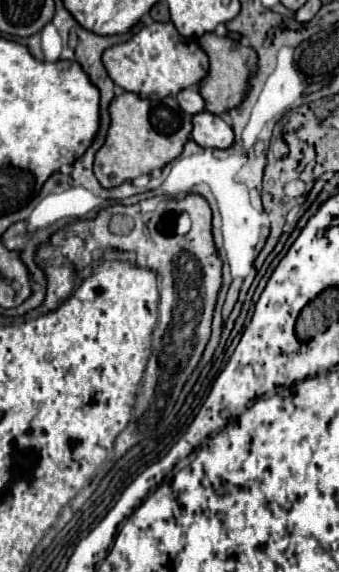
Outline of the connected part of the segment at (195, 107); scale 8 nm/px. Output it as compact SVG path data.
M184 89L182 93L178 93L178 103L188 115L196 115L204 111L204 99L198 89Z

